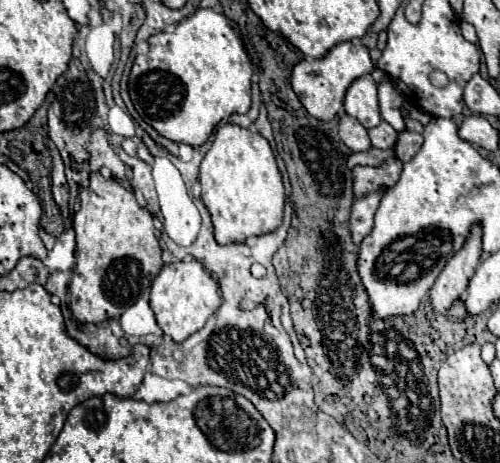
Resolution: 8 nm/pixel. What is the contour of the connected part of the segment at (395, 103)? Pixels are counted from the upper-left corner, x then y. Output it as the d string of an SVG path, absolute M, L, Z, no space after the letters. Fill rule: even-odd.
M383 81L378 84L378 103L383 121L387 121L399 133L405 131L405 121L401 117L403 93L399 89L395 89L395 85L391 81Z

